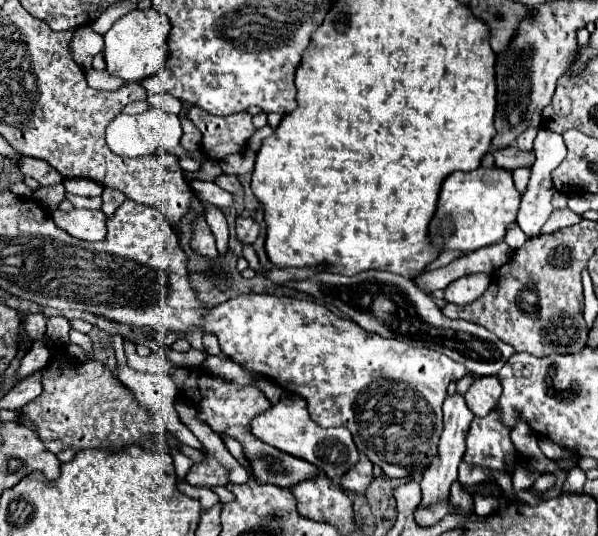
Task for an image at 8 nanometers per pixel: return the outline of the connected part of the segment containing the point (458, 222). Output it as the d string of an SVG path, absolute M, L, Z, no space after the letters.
M478 167L472 173L456 171L446 177L440 189L436 213L430 221L428 235L432 235L432 245L438 251L462 251L472 253L480 247L498 243L504 239L506 227L516 219L516 209L520 205L520 193L512 183L512 173L498 167Z

